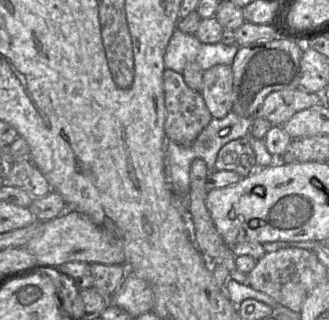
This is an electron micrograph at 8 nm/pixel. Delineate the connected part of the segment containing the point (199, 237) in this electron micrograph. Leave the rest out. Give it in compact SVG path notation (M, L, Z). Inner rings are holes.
M194 159L190 167L187 198L187 210L194 227L194 243L206 259L223 264L228 269L231 279L248 285L247 274L236 268L235 255L222 240L206 207L207 176L208 170L204 160Z

